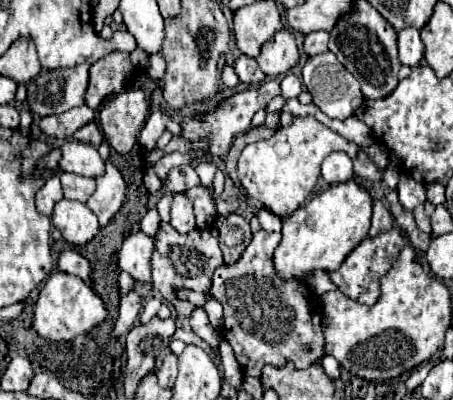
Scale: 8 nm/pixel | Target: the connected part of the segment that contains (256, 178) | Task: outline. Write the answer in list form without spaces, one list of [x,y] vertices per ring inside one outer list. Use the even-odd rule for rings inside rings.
[[[298,115],[288,127],[278,127],[270,139],[246,145],[238,159],[238,179],[246,189],[246,193],[266,205],[272,213],[288,215],[296,211],[316,187],[316,181],[320,177],[320,163],[328,153],[344,151],[350,159],[356,159],[358,151],[366,151],[366,155],[382,169],[388,167],[398,169],[402,163],[398,155],[380,141],[374,141],[368,147],[360,147],[356,143],[350,143],[336,131],[330,131],[328,127],[326,135],[318,135],[318,131],[320,125],[314,115]]]

